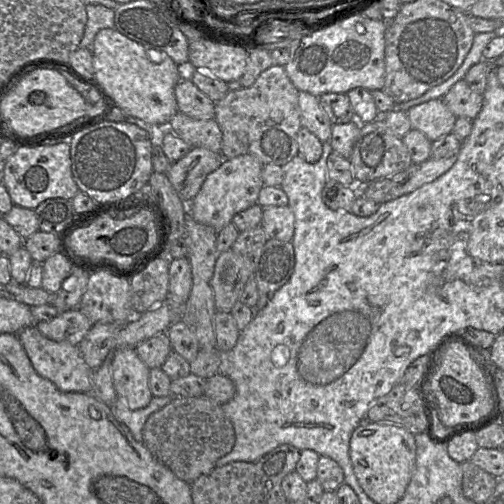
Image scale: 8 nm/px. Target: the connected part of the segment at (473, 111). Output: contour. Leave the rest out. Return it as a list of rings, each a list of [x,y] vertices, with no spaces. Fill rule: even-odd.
[[[464,79],[456,82],[442,99],[456,117],[471,120],[475,120],[483,106],[483,95],[472,90]]]

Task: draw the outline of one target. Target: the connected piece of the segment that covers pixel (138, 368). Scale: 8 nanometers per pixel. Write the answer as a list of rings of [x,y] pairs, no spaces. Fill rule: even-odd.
[[[118,347],[112,352],[112,380],[118,397],[122,397],[131,410],[145,408],[153,398],[149,388],[150,368],[140,359],[134,347]]]

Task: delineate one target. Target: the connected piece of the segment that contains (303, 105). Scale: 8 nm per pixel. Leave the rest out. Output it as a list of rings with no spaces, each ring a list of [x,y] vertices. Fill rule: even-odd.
[[[299,91],[301,125],[312,132],[322,142],[330,142],[333,123],[320,104],[319,97]]]

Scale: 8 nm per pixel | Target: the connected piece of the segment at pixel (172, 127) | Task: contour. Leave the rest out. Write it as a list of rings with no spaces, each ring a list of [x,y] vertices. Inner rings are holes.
[[[178,112],[168,122],[168,131],[173,132],[191,147],[221,152],[222,132],[215,118],[199,120]]]

